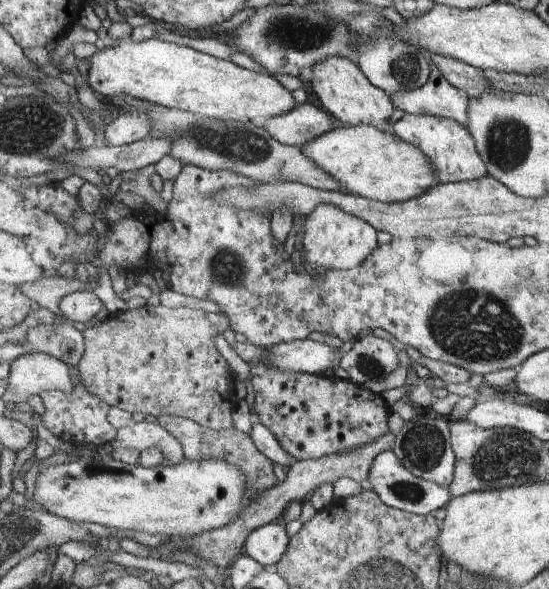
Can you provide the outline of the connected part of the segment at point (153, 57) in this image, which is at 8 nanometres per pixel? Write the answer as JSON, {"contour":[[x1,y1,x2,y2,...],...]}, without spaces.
{"contour":[[158,38,126,39,115,46,98,49,86,60,89,61,89,85,113,102,120,102,122,95,130,95,207,118,240,122,256,117,273,118,292,111,299,104,294,95,270,75,255,73,230,60]]}

